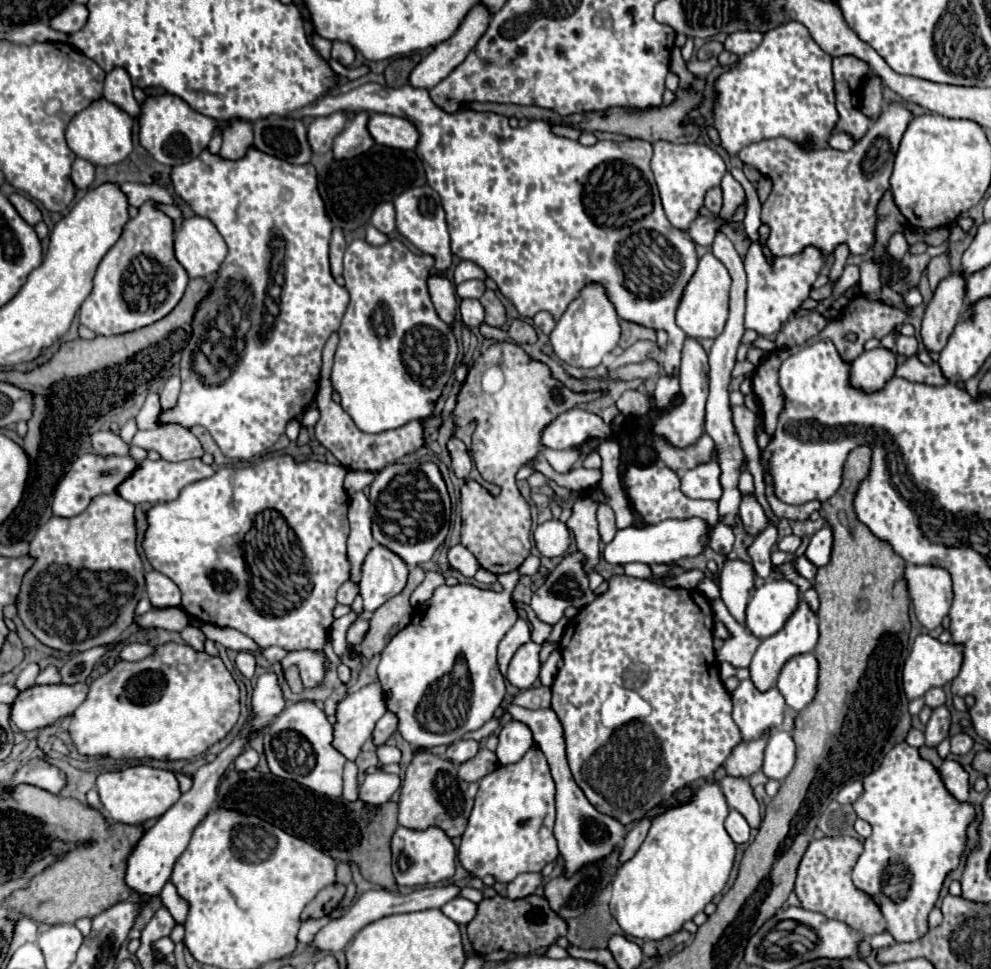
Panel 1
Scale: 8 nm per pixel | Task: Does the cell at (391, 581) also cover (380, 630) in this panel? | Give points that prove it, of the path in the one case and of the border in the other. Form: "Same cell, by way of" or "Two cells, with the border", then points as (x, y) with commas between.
Two cells, with the border (370, 615), (405, 588), (408, 580), (408, 569)

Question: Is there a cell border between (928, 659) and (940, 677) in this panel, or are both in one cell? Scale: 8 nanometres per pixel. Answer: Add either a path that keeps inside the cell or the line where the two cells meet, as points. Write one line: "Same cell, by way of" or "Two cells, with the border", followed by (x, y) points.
Same cell, by way of (933, 676)

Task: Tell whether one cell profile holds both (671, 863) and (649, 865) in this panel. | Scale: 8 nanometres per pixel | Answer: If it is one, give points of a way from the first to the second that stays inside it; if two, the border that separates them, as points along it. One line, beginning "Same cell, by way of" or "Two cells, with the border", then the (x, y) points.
Same cell, by way of (660, 865)

